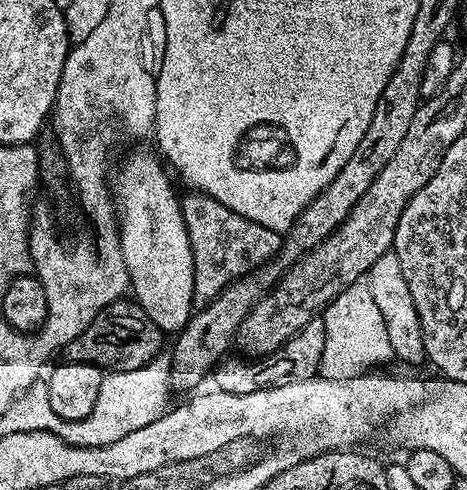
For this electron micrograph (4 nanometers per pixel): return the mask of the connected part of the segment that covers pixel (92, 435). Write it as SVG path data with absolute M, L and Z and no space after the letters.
M162 351L158 356L135 371L107 372L98 391L98 400L94 409L86 419L68 421L60 416L56 419L56 429L60 429L60 438L72 446L108 446L124 439L128 434L147 430L154 422L156 424L163 418L169 408L169 399L172 399L172 357Z

